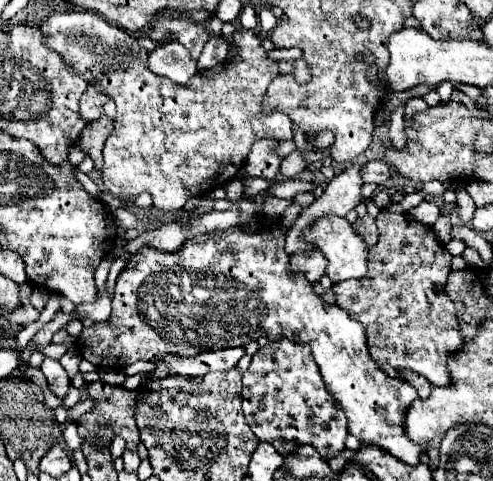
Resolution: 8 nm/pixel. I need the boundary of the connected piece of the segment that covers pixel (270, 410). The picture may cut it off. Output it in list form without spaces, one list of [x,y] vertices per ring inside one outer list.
[[[282,336],[258,348],[250,368],[242,376],[242,386],[248,426],[260,442],[272,444],[278,454],[288,454],[310,444],[324,460],[330,460],[344,450],[344,440],[348,436],[346,416],[326,390],[308,344]]]

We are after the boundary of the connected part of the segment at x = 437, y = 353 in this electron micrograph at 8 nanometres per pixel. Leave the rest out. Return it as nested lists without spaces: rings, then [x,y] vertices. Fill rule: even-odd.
[[[380,212],[378,214],[378,242],[370,250],[370,276],[366,280],[346,280],[342,284],[334,284],[336,304],[350,312],[350,316],[364,324],[366,344],[370,356],[376,364],[390,364],[392,368],[410,368],[420,376],[428,378],[438,388],[452,386],[452,378],[448,372],[448,358],[458,354],[466,340],[460,334],[456,304],[450,300],[446,292],[446,280],[452,272],[450,268],[450,252],[436,240],[432,226],[412,220],[408,214],[396,212]]]

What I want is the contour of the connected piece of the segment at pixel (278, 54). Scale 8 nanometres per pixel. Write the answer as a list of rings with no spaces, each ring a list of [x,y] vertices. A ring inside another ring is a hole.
[[[290,48],[290,50],[270,50],[268,52],[268,58],[270,60],[296,60],[296,58],[300,58],[302,56],[302,52],[296,52],[294,48]]]

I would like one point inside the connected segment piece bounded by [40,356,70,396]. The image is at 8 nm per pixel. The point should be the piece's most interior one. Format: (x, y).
(54, 373)

